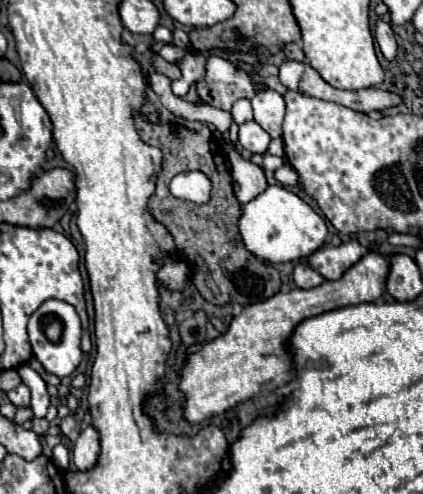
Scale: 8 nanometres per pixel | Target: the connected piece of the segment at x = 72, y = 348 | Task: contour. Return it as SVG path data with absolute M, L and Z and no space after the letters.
M48 299L44 301L30 317L28 321L28 335L30 335L30 345L34 357L44 365L48 373L54 373L58 377L72 375L74 369L82 361L82 351L80 351L80 319L78 313L72 305L58 301L58 299Z

